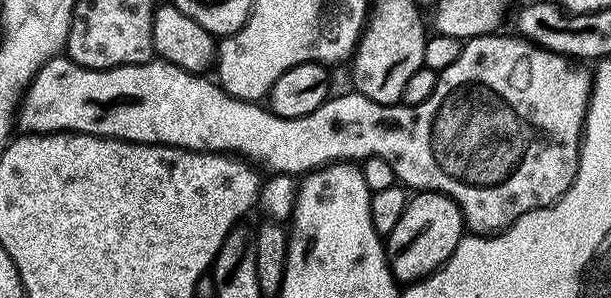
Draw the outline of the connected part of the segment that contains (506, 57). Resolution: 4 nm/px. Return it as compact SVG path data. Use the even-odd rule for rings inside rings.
M495 32L480 35L478 38L472 38L467 41L463 45L460 56L456 56L456 60L452 60L452 64L448 64L448 68L444 68L439 73L436 88L430 93L428 100L424 100L415 106L405 104L385 106L368 100L368 96L363 94L349 92L350 94L342 94L339 98L335 98L335 96L328 97L310 115L294 119L285 118L283 125L280 125L279 122L274 122L273 111L265 105L233 98L232 95L227 94L218 85L217 81L210 79L209 82L206 76L188 73L184 68L180 68L171 62L151 60L143 62L140 66L117 66L111 70L89 70L75 64L69 56L59 56L49 58L42 65L40 72L30 81L29 86L26 87L21 95L20 105L16 110L16 126L19 131L26 134L56 134L59 132L98 134L101 138L121 138L123 142L148 142L163 146L176 146L195 152L229 153L249 160L259 167L264 166L267 169L267 173L277 173L280 168L281 173L291 176L306 174L309 170L316 169L317 166L326 166L329 162L336 161L337 158L343 158L346 162L358 162L361 158L366 158L365 160L374 159L388 163L392 168L395 179L403 187L409 188L411 191L438 190L441 194L447 194L462 209L465 225L469 229L471 226L474 229L471 231L477 232L479 235L489 236L511 226L520 215L530 214L533 210L541 210L544 206L552 206L558 199L566 195L568 188L574 182L574 177L578 174L578 152L586 125L586 112L590 109L590 92L594 88L591 67L586 67L589 65L567 58L565 54L557 54L551 50L546 50L543 46L537 46L535 42L527 42L521 36L513 37L505 38L502 32ZM281 158L282 166L277 166L275 162L280 161Z

